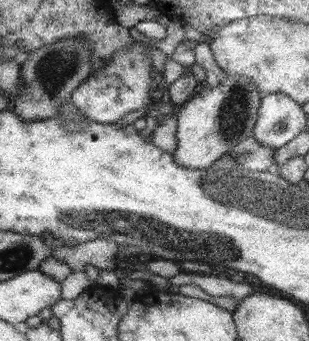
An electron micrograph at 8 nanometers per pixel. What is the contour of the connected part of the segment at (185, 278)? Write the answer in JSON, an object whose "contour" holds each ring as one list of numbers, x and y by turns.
{"contour":[[183,271,169,277,167,283,175,286,193,284,209,296,235,296,238,300,253,291,248,284,236,283,223,276,185,273]]}

